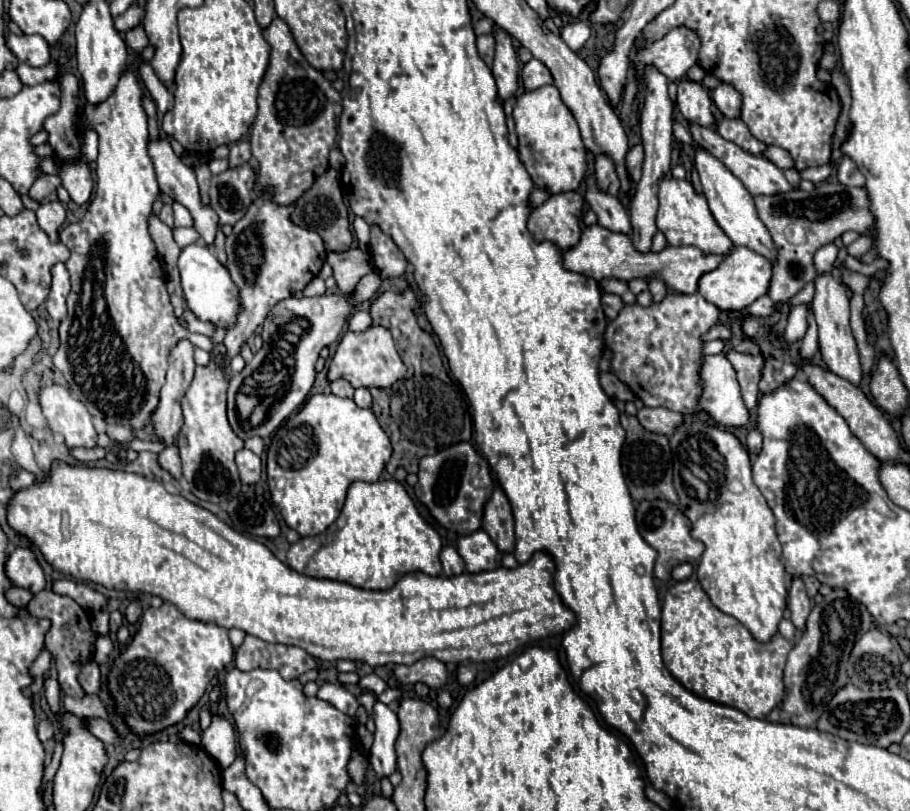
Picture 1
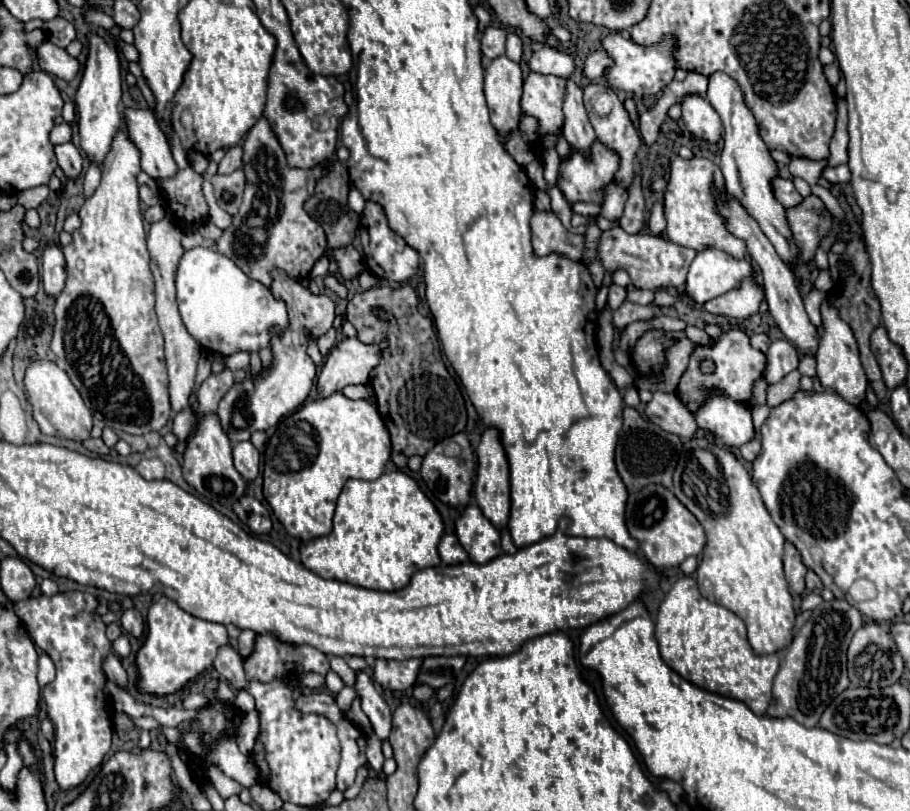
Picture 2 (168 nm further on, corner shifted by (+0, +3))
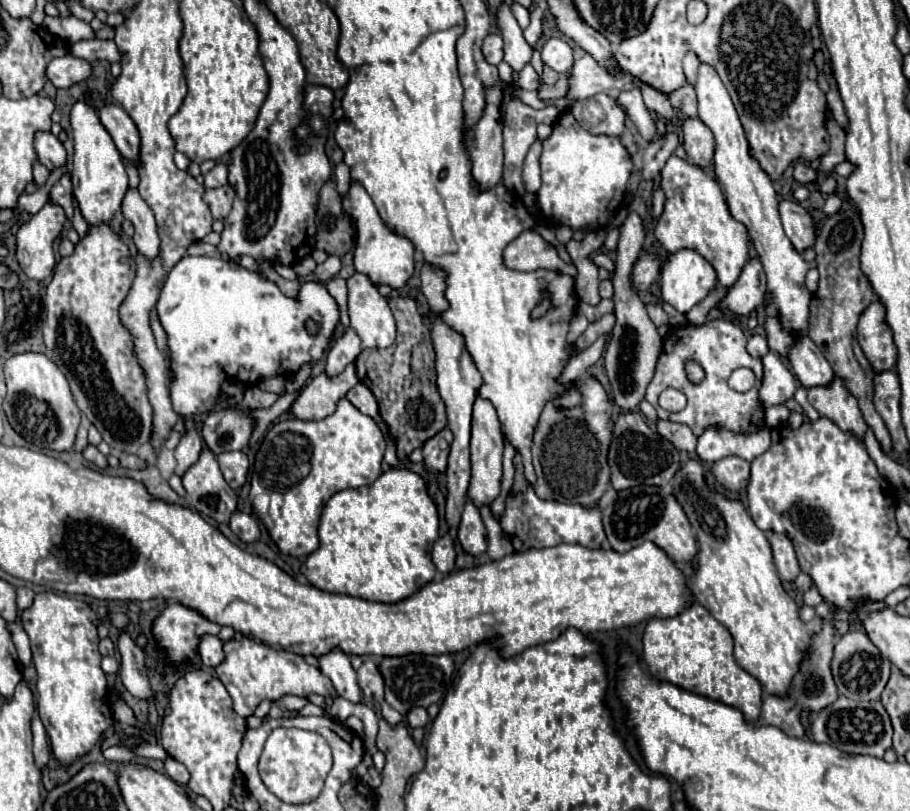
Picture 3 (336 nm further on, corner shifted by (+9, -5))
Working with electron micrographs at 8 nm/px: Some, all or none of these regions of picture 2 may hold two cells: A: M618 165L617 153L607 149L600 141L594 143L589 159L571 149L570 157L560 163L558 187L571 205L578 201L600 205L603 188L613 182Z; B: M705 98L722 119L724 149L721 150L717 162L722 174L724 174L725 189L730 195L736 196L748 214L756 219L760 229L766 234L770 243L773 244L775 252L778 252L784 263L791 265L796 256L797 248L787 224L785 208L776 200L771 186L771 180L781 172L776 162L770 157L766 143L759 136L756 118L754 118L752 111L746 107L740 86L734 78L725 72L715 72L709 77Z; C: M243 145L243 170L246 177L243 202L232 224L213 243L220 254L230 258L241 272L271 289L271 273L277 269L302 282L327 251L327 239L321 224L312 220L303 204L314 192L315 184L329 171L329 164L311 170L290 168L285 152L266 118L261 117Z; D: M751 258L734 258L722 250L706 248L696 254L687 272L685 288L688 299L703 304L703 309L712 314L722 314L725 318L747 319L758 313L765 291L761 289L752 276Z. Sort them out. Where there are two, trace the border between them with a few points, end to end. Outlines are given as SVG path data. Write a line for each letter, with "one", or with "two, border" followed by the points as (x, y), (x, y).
A: one
B: one
C: one
D: two, border (752, 278), (746, 277), (736, 288), (709, 299), (703, 305)

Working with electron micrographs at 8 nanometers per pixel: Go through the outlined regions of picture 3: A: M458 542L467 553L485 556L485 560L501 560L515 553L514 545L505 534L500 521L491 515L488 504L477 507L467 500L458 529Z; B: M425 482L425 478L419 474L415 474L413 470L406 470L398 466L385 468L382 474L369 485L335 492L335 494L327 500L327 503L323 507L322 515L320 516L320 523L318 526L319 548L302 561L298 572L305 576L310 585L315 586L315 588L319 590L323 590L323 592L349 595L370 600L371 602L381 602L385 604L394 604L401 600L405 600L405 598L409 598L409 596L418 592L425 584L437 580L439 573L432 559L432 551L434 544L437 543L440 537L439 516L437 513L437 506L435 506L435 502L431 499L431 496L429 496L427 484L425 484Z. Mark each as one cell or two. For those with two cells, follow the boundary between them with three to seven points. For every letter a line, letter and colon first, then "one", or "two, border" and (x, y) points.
A: two, border (478, 507), (480, 518), (486, 530), (486, 549), (483, 552), (484, 554)
B: one

